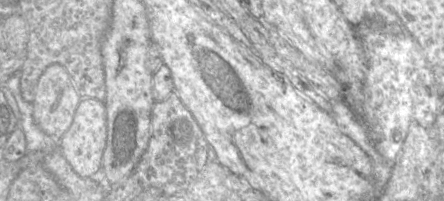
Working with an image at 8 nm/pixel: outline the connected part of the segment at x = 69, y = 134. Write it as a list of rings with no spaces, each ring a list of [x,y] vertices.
[[[82,98],[76,108],[69,129],[58,140],[57,147],[72,169],[81,177],[97,176],[102,167],[102,158],[107,142],[107,116],[104,101]]]

